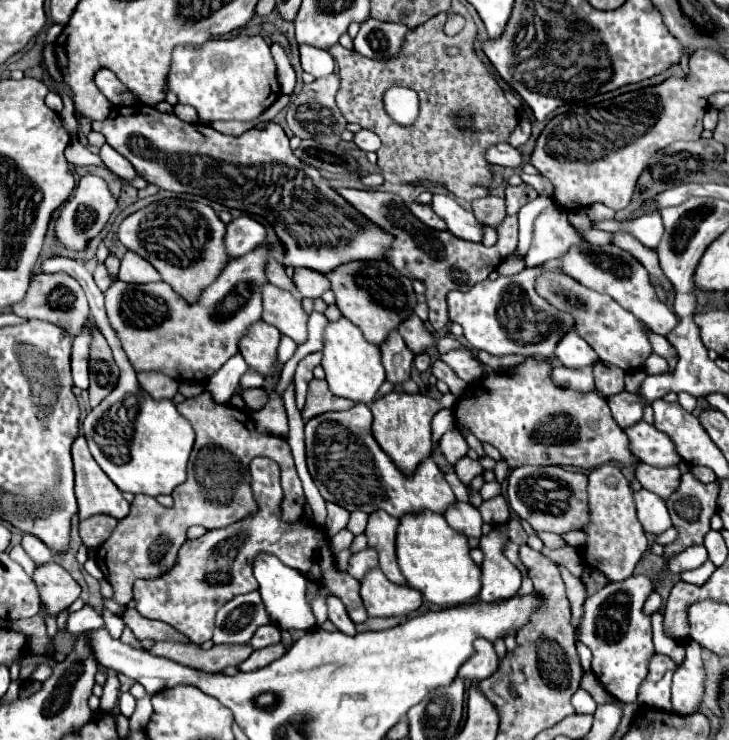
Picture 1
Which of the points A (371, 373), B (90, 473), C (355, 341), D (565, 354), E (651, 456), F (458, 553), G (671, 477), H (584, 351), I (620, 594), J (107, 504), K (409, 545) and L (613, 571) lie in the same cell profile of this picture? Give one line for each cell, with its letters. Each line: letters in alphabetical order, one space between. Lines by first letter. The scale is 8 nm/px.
A C
B J
D H
E
F K
G
I
L

